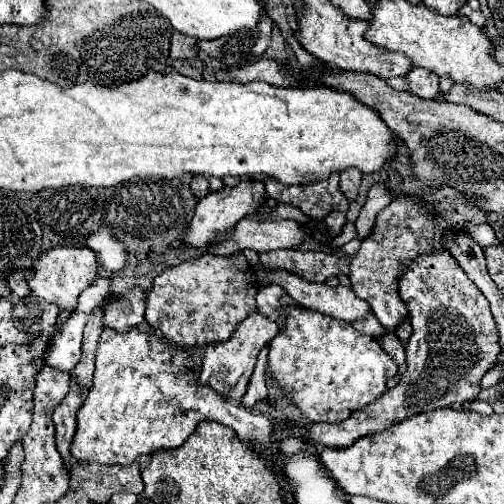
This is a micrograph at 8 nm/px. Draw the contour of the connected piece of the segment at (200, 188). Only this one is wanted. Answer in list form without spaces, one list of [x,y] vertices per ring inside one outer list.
[[[197,175],[197,177],[193,177],[193,179],[191,179],[191,189],[193,189],[195,197],[197,197],[197,199],[201,199],[203,195],[207,195],[207,193],[209,193],[209,181],[207,181],[205,177]]]

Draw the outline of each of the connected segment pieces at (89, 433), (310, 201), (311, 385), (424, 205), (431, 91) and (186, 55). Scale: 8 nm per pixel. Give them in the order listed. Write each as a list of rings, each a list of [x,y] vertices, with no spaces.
[[[133,327],[127,333],[117,333],[103,329],[97,345],[93,387],[77,415],[71,455],[85,463],[129,465],[151,451],[181,447],[201,419],[215,419],[231,427],[245,443],[269,447],[275,421],[227,401],[211,387],[199,387],[199,371],[201,367],[185,349],[173,347],[155,331]]]
[[[339,175],[303,187],[287,187],[275,179],[265,179],[265,191],[279,203],[299,207],[311,219],[323,219],[331,211],[347,213],[349,209],[349,201],[339,191]]]
[[[268,285],[259,288],[257,293],[257,309],[263,315],[271,315],[271,319],[278,321],[279,315],[285,317],[285,323],[277,337],[271,341],[269,349],[269,369],[273,377],[293,395],[295,407],[315,423],[338,423],[349,417],[353,412],[363,409],[367,403],[372,403],[387,391],[387,379],[397,373],[397,365],[393,359],[381,349],[381,345],[367,335],[357,335],[351,323],[339,321],[319,311],[305,309],[301,305],[281,306],[281,297],[286,294],[279,285]]]
[[[449,185],[427,187],[421,195],[399,195],[379,211],[373,233],[361,241],[361,249],[351,259],[349,279],[355,295],[371,305],[387,331],[397,331],[409,317],[407,305],[397,289],[403,267],[413,263],[419,255],[445,251],[443,237],[447,233],[465,233],[465,223],[487,223],[487,217],[489,213],[479,209],[471,197]]]
[[[415,67],[413,71],[409,71],[407,81],[409,81],[409,91],[417,97],[435,99],[439,95],[439,75],[429,69]]]
[[[173,31],[173,35],[171,35],[171,59],[195,59],[197,57],[195,43],[197,43],[195,37]]]

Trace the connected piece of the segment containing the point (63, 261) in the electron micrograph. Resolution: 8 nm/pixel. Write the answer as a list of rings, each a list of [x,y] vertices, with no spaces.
[[[53,247],[49,251],[43,251],[33,261],[33,269],[35,275],[29,279],[31,291],[37,297],[43,297],[49,303],[59,305],[65,311],[75,311],[77,297],[97,277],[97,259],[95,253],[91,253],[87,247]]]

